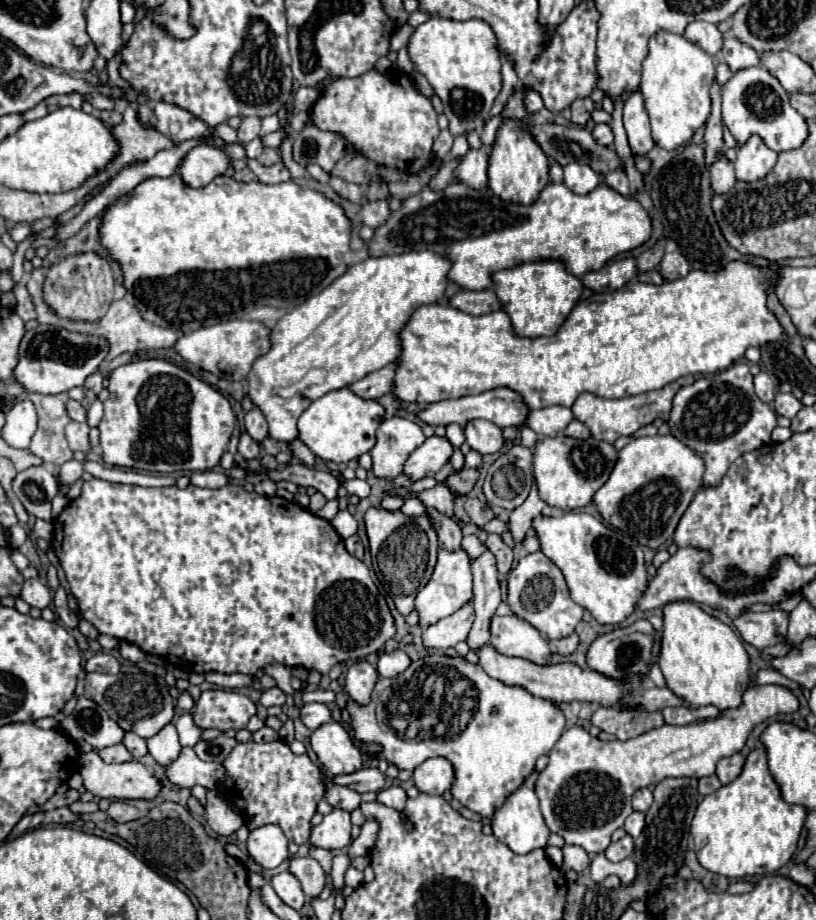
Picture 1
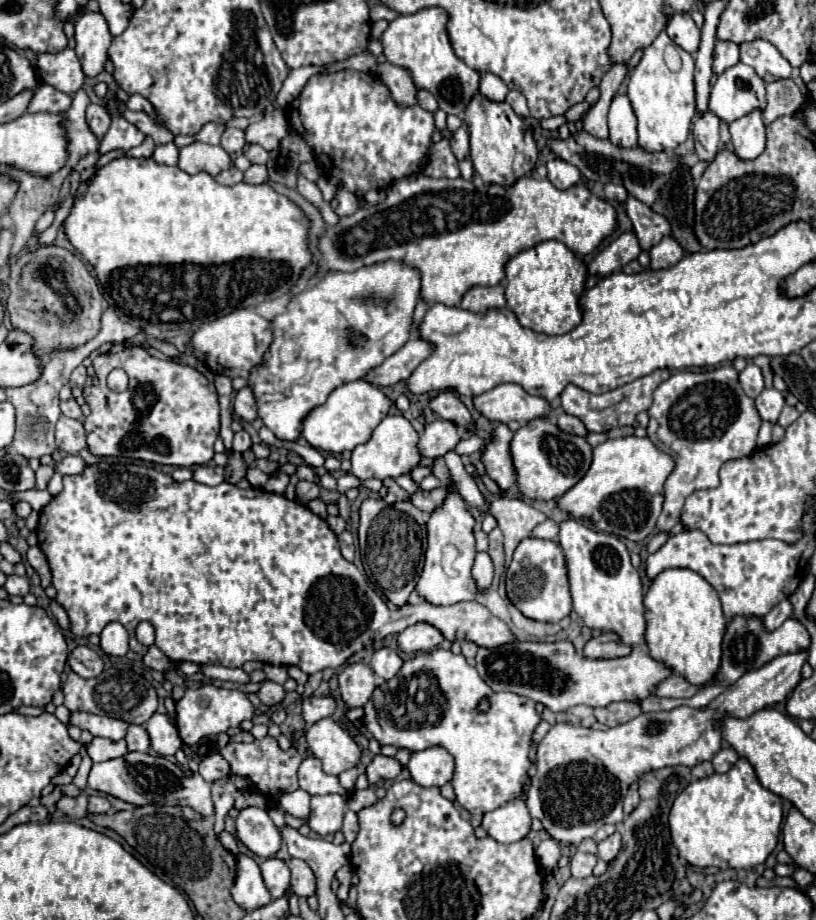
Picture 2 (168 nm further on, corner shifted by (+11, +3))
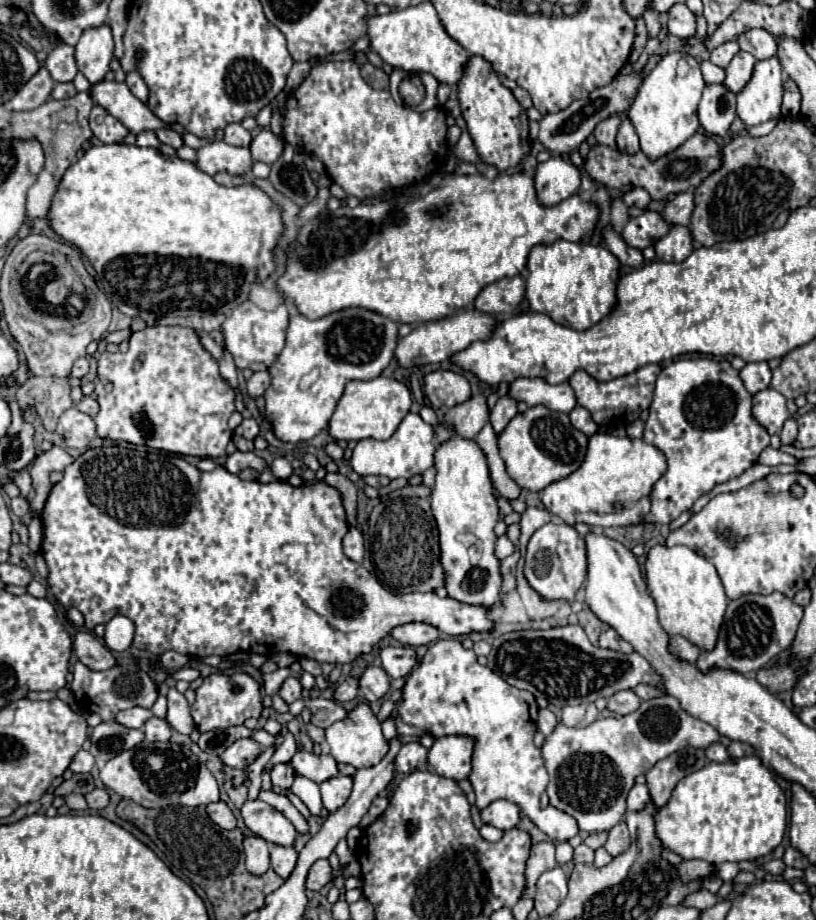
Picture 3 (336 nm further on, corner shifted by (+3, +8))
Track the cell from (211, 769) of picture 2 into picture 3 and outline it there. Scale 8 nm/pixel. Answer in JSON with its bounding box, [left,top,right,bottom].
[220,739,262,769]

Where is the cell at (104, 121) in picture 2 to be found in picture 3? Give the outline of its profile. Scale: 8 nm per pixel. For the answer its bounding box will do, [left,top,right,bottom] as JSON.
[90,105,128,143]

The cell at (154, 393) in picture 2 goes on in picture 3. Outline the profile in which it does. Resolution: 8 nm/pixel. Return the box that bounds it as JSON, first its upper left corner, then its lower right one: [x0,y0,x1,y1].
[94,327,234,457]

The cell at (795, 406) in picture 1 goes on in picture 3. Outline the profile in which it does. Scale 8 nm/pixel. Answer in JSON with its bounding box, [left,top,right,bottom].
[752,387,790,435]

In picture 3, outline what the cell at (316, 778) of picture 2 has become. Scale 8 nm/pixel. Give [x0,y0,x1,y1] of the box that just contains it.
[290,751,338,783]

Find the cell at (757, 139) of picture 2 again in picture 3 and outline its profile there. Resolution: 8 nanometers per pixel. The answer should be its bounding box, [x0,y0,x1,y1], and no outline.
[738,59,782,125]

